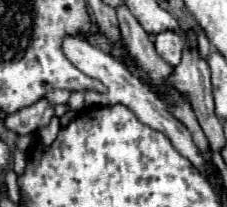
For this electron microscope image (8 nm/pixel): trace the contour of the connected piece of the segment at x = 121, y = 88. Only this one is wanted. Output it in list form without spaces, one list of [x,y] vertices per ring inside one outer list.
[[[68,37],[64,39],[64,53],[68,55],[68,59],[72,61],[72,65],[76,65],[80,71],[84,71],[86,75],[94,77],[94,79],[100,79],[106,87],[108,87],[108,93],[106,95],[100,95],[100,93],[90,93],[86,97],[86,105],[88,107],[106,107],[106,105],[116,105],[116,103],[122,103],[126,105],[128,109],[132,109],[136,113],[136,117],[146,123],[148,127],[152,129],[158,129],[162,131],[164,135],[168,135],[168,139],[172,141],[172,145],[186,157],[192,161],[192,165],[202,173],[202,175],[208,175],[208,163],[204,163],[204,159],[200,159],[200,151],[196,151],[196,145],[192,143],[192,135],[188,135],[188,129],[178,121],[178,119],[172,119],[172,115],[168,115],[168,109],[164,107],[164,103],[158,99],[158,95],[146,87],[138,77],[134,77],[130,73],[130,69],[120,63],[118,59],[110,57],[108,53],[104,53],[102,49],[90,45],[88,41],[82,41],[82,39],[76,39],[76,37]]]

